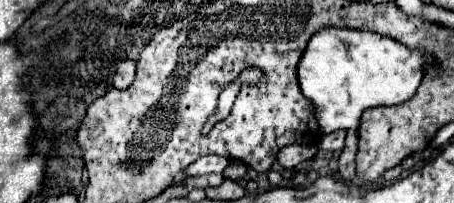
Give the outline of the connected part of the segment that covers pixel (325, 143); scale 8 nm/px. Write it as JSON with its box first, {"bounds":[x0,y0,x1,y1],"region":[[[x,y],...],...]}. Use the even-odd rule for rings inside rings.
{"bounds":[320,131,346,151],"region":[[[346,131],[328,133],[320,141],[320,149],[324,149],[324,151],[342,151],[344,149],[344,139],[346,139]]]}

